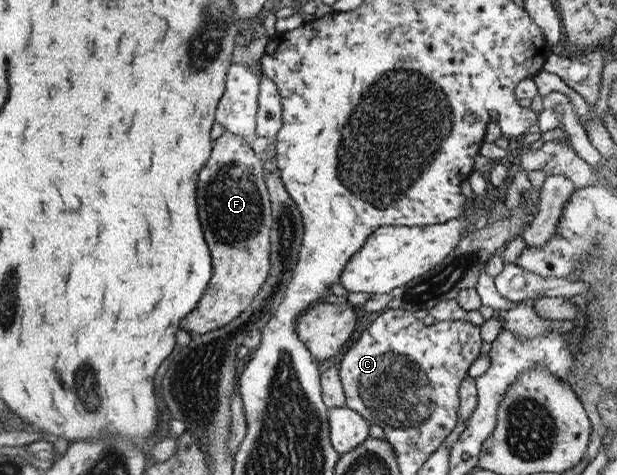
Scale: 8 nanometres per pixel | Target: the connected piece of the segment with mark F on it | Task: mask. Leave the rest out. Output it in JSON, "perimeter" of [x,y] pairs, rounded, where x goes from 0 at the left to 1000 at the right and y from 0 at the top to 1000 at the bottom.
{"perimeter":[[[365,276],[345,297],[339,335],[324,358],[318,396],[321,457],[342,533],[345,566],[327,629],[324,629],[318,648],[292,676],[290,691],[305,695],[314,705],[339,701],[339,697],[379,676],[389,659],[402,651],[413,621],[425,608],[434,575],[438,575],[436,499],[442,476],[442,457],[426,345],[421,328],[408,316],[405,293]]]}

